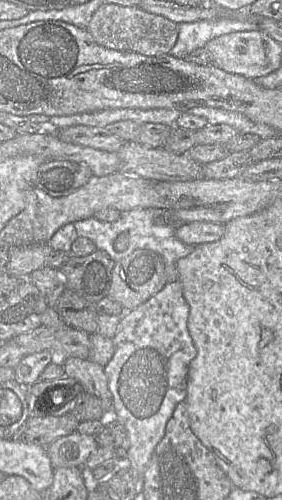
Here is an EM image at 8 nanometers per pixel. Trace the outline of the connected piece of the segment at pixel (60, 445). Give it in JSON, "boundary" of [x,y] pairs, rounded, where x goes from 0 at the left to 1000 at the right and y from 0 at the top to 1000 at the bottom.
{"boundary":[[[266,862],[188,882],[170,890],[167,904],[188,938],[287,936],[344,896],[348,888],[333,872]]]}

